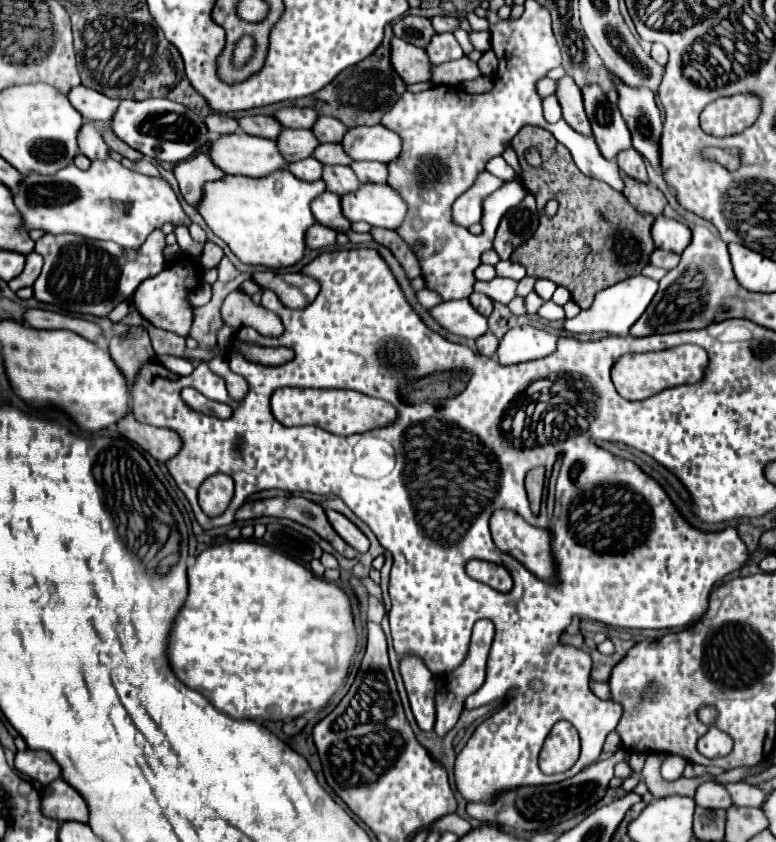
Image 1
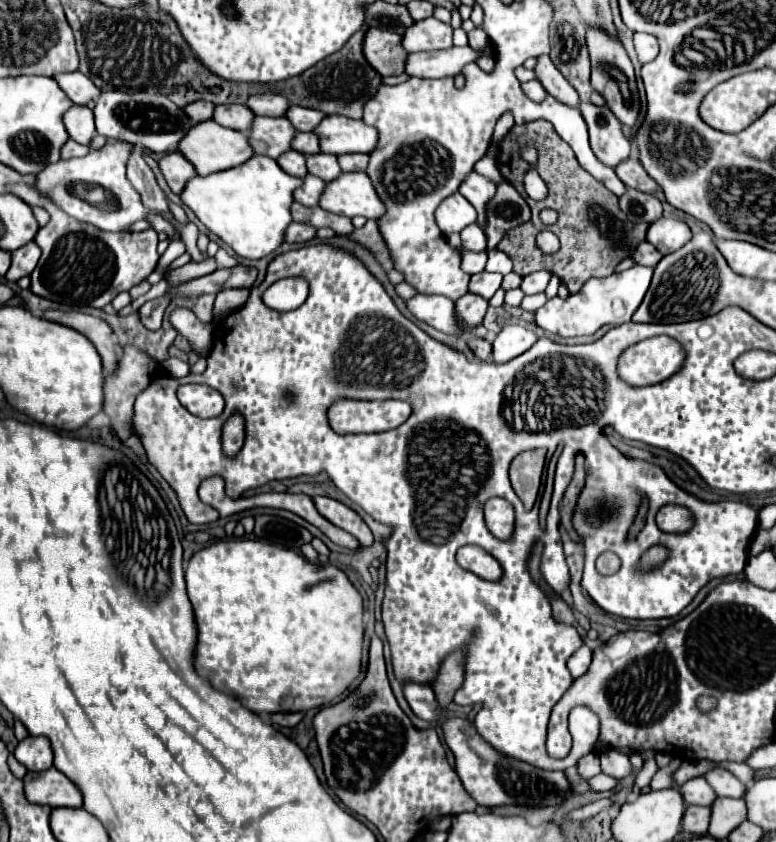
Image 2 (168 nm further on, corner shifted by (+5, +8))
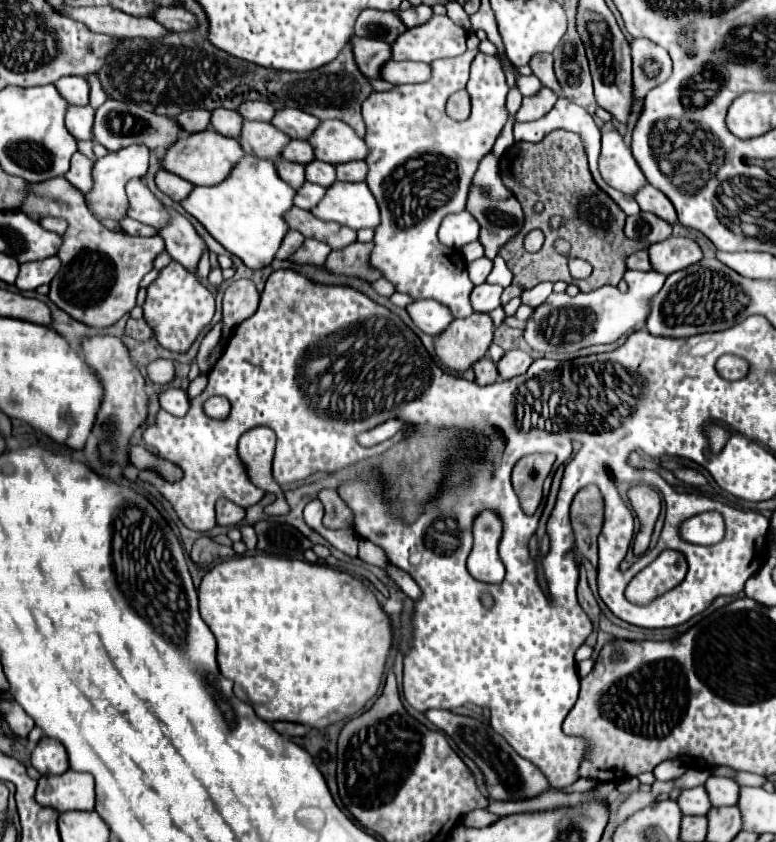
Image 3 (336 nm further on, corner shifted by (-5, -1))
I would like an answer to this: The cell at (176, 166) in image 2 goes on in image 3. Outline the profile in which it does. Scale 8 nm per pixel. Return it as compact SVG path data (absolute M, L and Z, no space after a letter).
M165 169L157 171L155 183L173 201L183 201L191 193L191 189L193 189L193 185L187 179L179 179L179 175L173 175L171 171L165 171Z

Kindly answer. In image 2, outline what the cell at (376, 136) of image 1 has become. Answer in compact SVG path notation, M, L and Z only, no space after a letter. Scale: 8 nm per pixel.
M331 114L313 130L319 138L321 152L327 154L349 154L349 152L371 152L377 142L377 134L363 120L351 120L347 116Z

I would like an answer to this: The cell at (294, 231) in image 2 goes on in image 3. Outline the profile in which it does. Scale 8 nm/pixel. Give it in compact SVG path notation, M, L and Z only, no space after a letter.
M289 231L287 235L285 235L285 239L283 239L283 243L281 243L281 247L279 247L279 251L277 251L277 259L289 259L301 245L303 245L303 241L305 241L305 237L299 233L299 231Z

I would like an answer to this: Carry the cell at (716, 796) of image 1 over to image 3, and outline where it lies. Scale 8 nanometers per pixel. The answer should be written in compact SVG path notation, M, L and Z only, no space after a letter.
M693 787L693 789L681 791L677 803L685 815L705 815L711 809L705 787Z

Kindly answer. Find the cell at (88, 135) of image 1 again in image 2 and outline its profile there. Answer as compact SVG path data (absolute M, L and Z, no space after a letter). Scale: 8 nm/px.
M73 104L67 110L67 114L63 114L63 122L65 122L69 136L79 144L89 144L91 138L97 134L95 122L93 122L93 112L87 106Z

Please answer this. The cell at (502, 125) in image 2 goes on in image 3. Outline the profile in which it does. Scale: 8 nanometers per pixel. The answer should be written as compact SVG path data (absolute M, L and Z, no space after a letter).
M541 89L533 97L523 97L523 103L521 103L519 111L515 113L515 121L523 123L523 121L531 121L531 119L543 117L545 113L549 113L553 109L557 99L559 99L559 95L549 91L549 89Z

